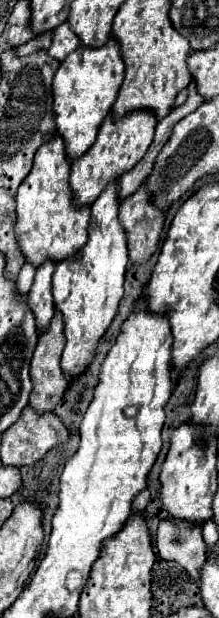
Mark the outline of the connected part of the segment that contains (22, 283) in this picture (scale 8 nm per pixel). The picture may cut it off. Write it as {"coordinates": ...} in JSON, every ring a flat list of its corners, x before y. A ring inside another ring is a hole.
{"coordinates":[[24,262,22,270,20,270,20,274,18,274,18,280,16,280,20,294,26,294,26,292,30,290,32,280,34,280,34,272,36,272,36,268,34,268,30,262]]}

